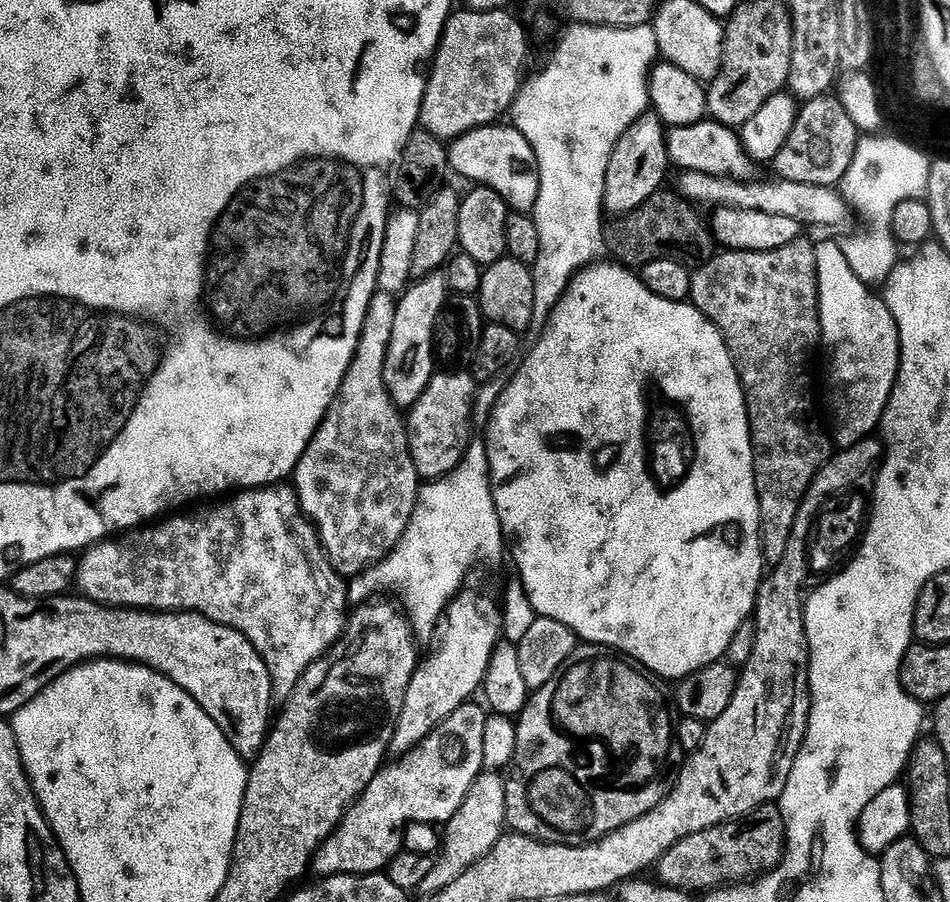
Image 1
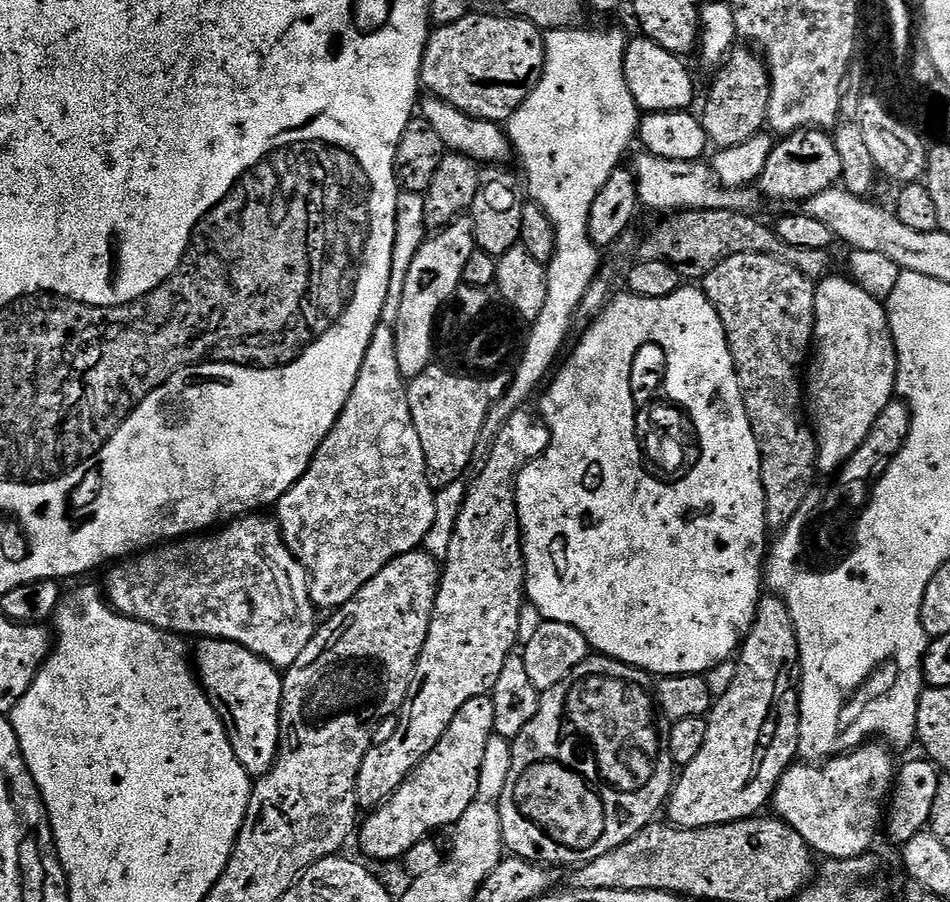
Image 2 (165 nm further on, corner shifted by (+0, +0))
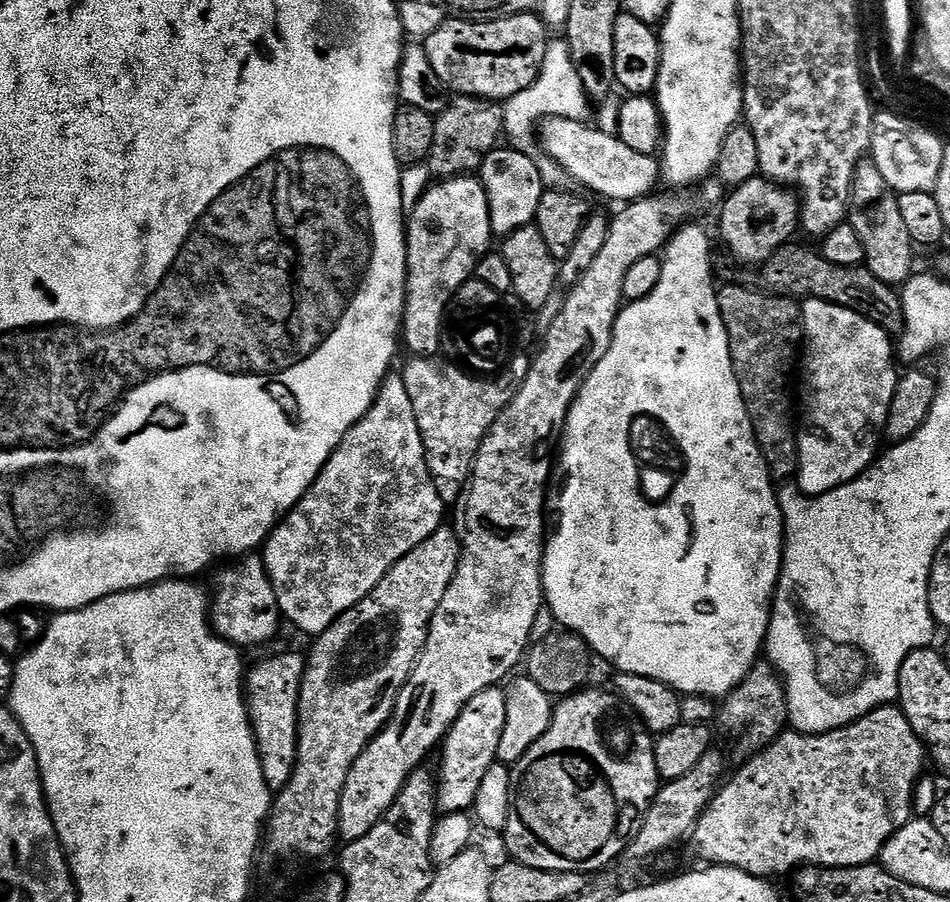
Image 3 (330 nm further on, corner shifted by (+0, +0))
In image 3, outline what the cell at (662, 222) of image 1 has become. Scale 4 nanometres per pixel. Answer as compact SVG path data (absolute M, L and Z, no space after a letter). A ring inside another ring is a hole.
M785 246L776 251L769 260L759 265L759 287L769 296L786 296L790 300L803 302L806 300L821 300L842 306L846 310L854 310L862 314L867 320L880 324L890 334L899 334L904 331L904 307L900 301L900 292L893 285L884 284L866 266L855 268L854 266L838 266L830 262L819 251L811 252L808 248L792 248Z

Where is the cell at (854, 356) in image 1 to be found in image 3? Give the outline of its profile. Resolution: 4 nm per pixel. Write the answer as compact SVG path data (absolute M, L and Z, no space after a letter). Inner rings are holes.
M806 300L803 301L802 304L802 319L804 322L804 338L802 341L802 372L804 368L804 381L802 381L801 384L799 381L798 384L798 404L799 407L800 404L804 407L804 420L802 416L796 434L800 467L796 469L794 480L804 495L814 497L826 494L830 490L834 490L843 484L848 484L851 480L857 480L866 469L872 467L878 456L876 447L880 444L880 436L882 440L882 433L885 431L888 422L888 411L894 398L898 371L896 372L897 361L894 359L893 337L880 324L876 324L872 320L867 320L862 314L858 314L854 310L846 310L842 306L831 304L830 302Z

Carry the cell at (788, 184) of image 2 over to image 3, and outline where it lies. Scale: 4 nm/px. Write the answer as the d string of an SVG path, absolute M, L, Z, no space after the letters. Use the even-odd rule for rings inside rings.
M763 178L747 180L742 186L731 189L726 199L719 205L720 211L720 236L728 247L728 252L740 264L765 264L769 258L780 248L789 243L788 240L795 234L800 224L801 203L795 191L779 184L773 184Z

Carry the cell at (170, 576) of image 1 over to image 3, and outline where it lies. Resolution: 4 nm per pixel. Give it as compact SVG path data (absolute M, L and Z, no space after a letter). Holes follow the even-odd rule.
M249 554L233 564L236 564L233 568L221 567L219 569L221 572L220 577L216 580L216 596L214 592L214 603L210 608L210 623L216 635L247 650L247 648L254 647L255 644L264 644L267 640L274 639L276 631L279 630L280 624L282 625L282 617L280 609L276 607L274 586L270 582L268 571L264 568L263 559L259 555Z

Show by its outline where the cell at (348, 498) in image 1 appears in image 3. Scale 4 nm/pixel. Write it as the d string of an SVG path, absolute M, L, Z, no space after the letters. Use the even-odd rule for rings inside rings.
M389 374L384 379L384 385L380 387L380 393L376 396L376 401L373 402L368 413L350 429L346 438L342 438L342 442L336 447L334 454L326 462L326 466L322 466L322 470L310 486L310 490L306 490L303 498L288 511L287 516L277 524L262 545L264 568L268 571L268 577L274 586L276 607L280 609L281 617L287 623L289 620L298 631L309 632L309 637L319 636L342 613L349 612L358 602L362 602L362 598L370 595L378 586L378 582L382 582L384 575L402 557L410 554L410 550L414 550L422 542L426 542L426 538L430 538L430 534L437 532L445 523L444 511L446 511L446 505L444 499L440 497L440 488L436 481L432 479L432 472L426 462L422 434L418 430L418 418L414 418L414 405L410 403L410 394L406 394L406 382L403 375Z

